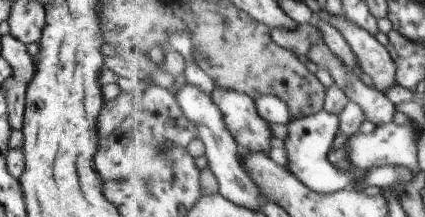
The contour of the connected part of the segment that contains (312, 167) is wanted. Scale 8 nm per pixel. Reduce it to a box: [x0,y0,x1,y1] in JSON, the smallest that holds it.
[284,109,369,195]

